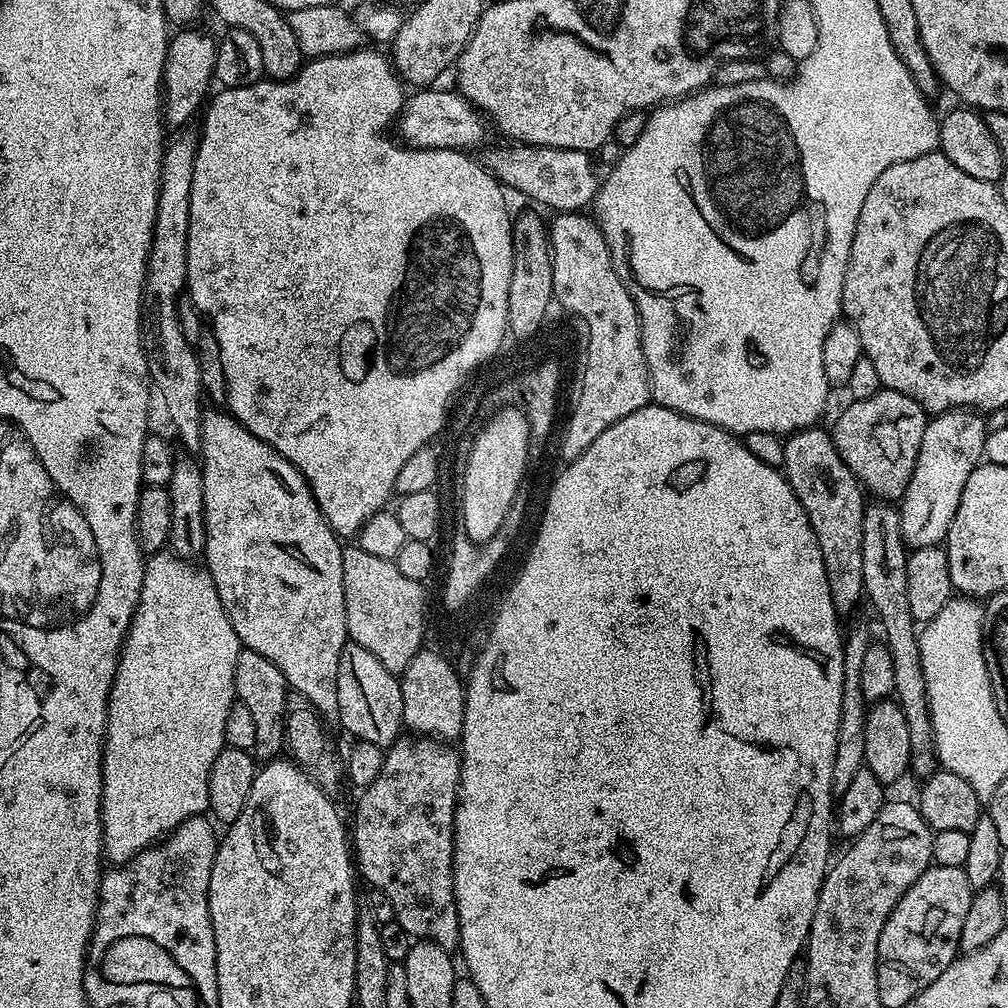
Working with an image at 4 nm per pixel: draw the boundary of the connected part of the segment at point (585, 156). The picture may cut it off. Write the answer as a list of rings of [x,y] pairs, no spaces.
[[[520,144],[519,146],[508,146],[512,148],[492,148],[485,156],[482,163],[505,189],[513,188],[524,196],[529,196],[536,204],[545,204],[553,208],[553,213],[580,212],[593,203],[596,193],[599,192],[602,183],[601,177],[596,177],[596,168],[592,165],[593,157],[586,152],[570,150],[569,148],[540,148],[537,144]]]

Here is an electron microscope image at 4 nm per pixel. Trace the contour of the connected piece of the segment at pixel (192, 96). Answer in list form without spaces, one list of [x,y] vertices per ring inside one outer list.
[[[180,30],[168,42],[168,53],[164,63],[164,87],[162,89],[162,106],[170,106],[169,129],[180,130],[196,111],[199,113],[209,99],[208,87],[213,87],[216,75],[217,37],[207,36],[204,32]]]

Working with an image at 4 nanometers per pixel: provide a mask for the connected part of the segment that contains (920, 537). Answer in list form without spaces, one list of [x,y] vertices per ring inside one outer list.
[[[952,408],[949,412],[933,415],[927,421],[914,472],[904,495],[898,500],[902,538],[909,549],[943,545],[947,541],[950,522],[958,510],[966,478],[970,478],[984,460],[984,443],[990,424],[983,419],[987,420],[979,411]]]

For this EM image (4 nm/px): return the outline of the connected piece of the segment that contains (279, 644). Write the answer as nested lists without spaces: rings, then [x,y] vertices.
[[[205,411],[200,421],[198,453],[206,522],[202,560],[208,577],[218,590],[218,598],[222,598],[230,626],[234,626],[241,645],[262,654],[262,658],[270,658],[282,670],[289,689],[308,699],[325,725],[339,725],[338,662],[344,645],[349,643],[341,537],[326,522],[303,474],[286,457],[250,434],[227,411],[212,411],[216,412]]]

